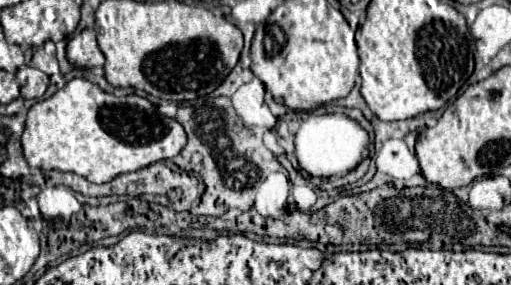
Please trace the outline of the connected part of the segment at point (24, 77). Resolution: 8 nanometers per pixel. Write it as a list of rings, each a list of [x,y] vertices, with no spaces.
[[[22,65],[16,71],[16,81],[20,85],[20,95],[24,99],[40,99],[46,93],[48,83],[50,83],[46,73],[42,73],[40,69],[28,67],[28,65]]]

